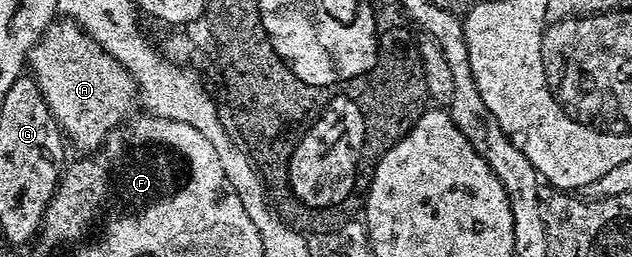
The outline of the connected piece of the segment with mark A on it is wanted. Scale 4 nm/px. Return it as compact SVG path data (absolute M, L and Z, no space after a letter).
M69 18L59 19L46 29L45 36L31 49L28 64L34 67L34 80L65 139L74 140L83 153L101 148L108 133L135 111L136 85L128 70Z

